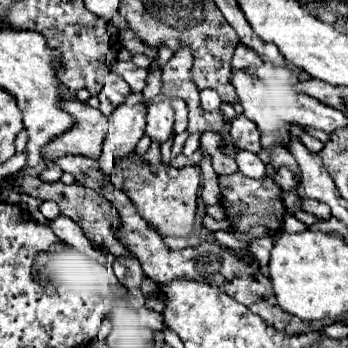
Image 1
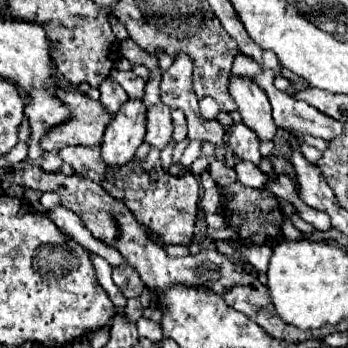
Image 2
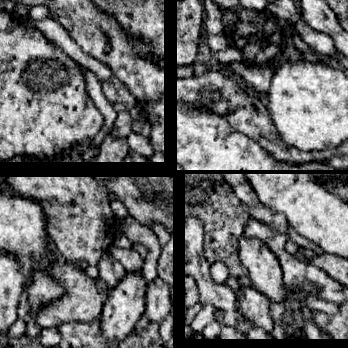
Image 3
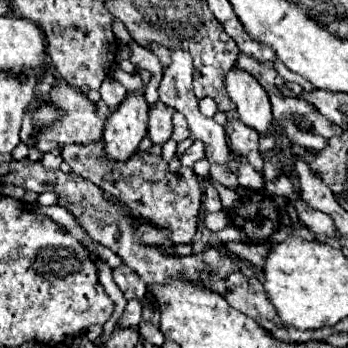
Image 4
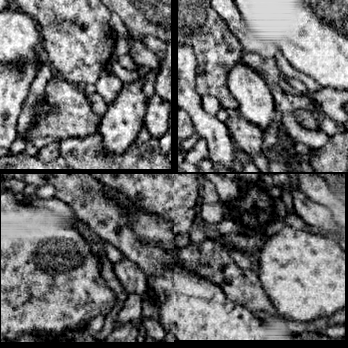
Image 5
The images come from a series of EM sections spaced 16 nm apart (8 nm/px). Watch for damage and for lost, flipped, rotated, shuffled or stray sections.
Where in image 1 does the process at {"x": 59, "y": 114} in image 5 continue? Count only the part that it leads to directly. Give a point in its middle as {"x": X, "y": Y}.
{"x": 90, "y": 126}

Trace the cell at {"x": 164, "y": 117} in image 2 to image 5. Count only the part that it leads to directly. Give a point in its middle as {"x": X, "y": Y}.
{"x": 158, "y": 113}

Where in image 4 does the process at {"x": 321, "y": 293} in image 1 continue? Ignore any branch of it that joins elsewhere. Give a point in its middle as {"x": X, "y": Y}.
{"x": 312, "y": 286}

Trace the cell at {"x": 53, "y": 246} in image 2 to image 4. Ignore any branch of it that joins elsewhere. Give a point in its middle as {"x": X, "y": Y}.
{"x": 30, "y": 280}

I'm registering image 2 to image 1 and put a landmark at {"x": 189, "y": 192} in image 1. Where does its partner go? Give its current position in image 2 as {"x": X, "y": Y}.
{"x": 188, "y": 201}

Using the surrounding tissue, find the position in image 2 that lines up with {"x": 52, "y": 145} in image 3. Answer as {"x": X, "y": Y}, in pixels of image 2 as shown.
{"x": 62, "y": 332}

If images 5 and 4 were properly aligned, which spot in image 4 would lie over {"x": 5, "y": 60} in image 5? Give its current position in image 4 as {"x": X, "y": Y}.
{"x": 8, "y": 66}

